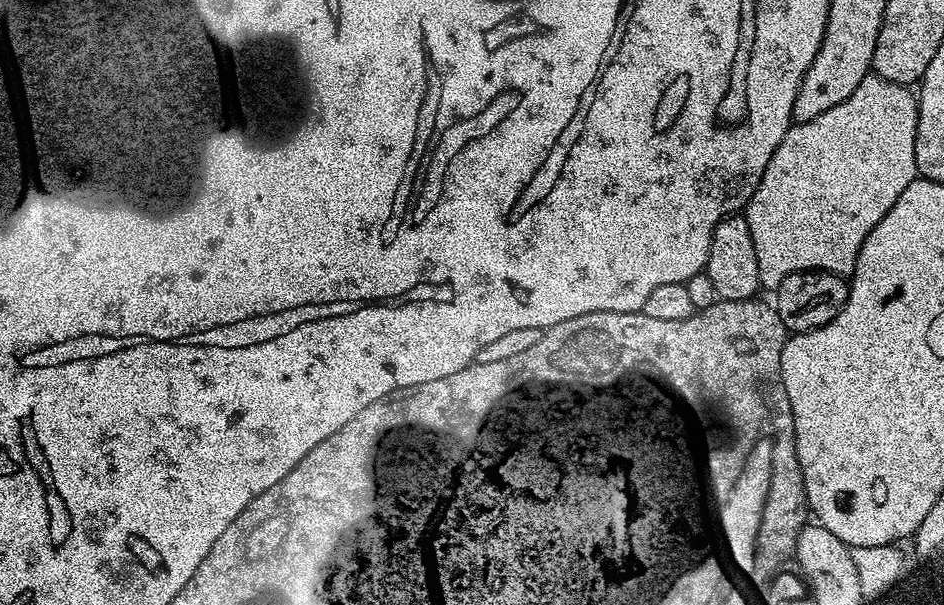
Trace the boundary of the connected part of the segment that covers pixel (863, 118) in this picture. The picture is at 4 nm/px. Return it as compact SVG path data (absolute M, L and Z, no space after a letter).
M875 74L862 78L862 82L858 82L857 88L854 89L854 94L850 94L850 98L846 98L846 102L838 102L838 106L826 110L826 114L818 114L818 118L810 118L810 122L805 124L793 123L792 127L788 129L786 138L782 138L782 142L778 142L778 150L774 150L770 162L766 162L762 182L758 182L758 190L754 190L746 209L750 238L754 238L754 254L758 258L758 278L761 289L775 290L782 282L782 278L786 278L786 274L805 272L806 270L822 270L845 278L851 277L854 266L858 262L858 250L862 250L862 242L866 242L870 230L874 230L874 226L878 226L878 222L882 222L882 218L886 218L886 210L890 210L890 206L894 206L894 202L898 202L902 190L906 190L906 186L910 186L910 182L914 182L918 178L916 155L914 154L914 142L917 134L918 100L913 89L898 82L890 82Z

